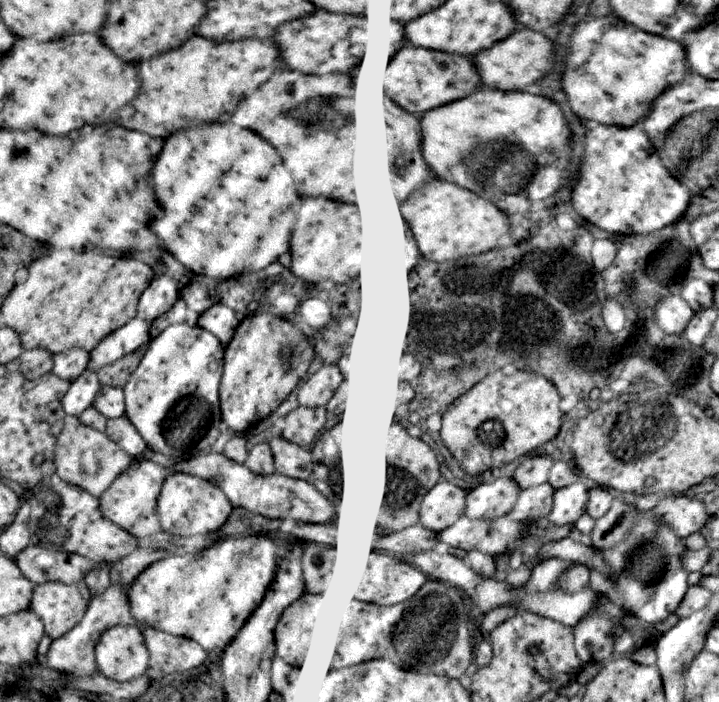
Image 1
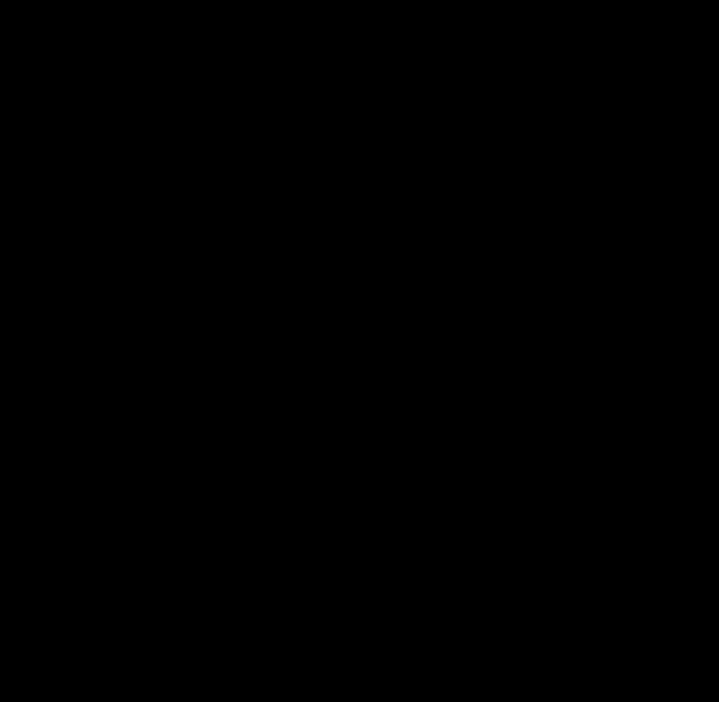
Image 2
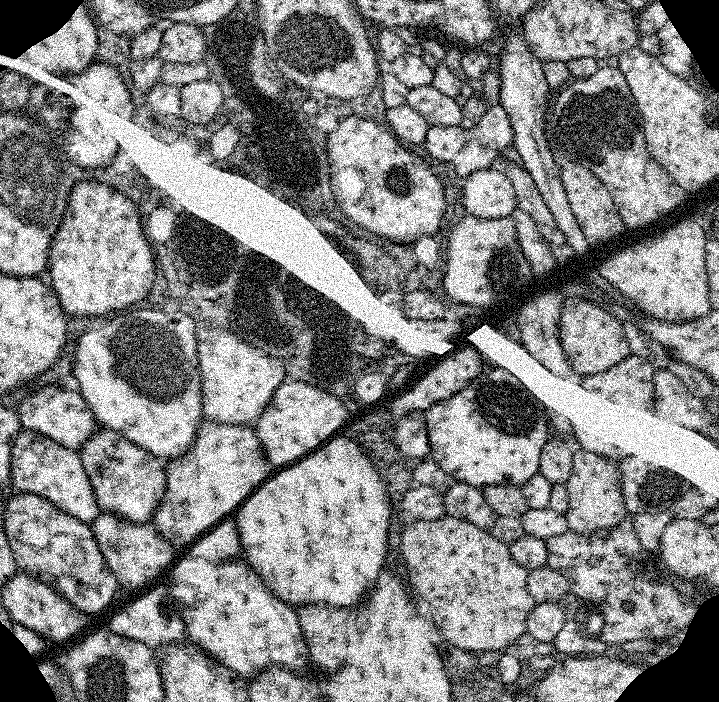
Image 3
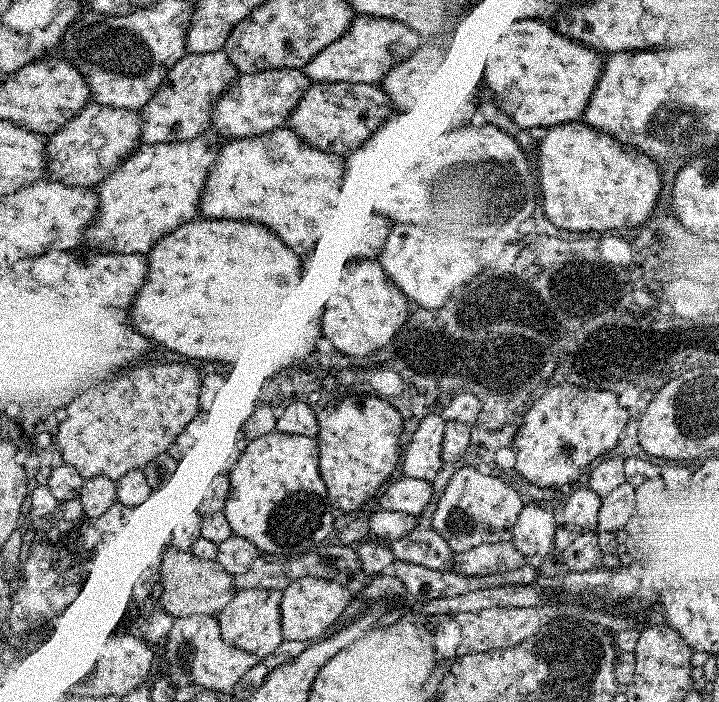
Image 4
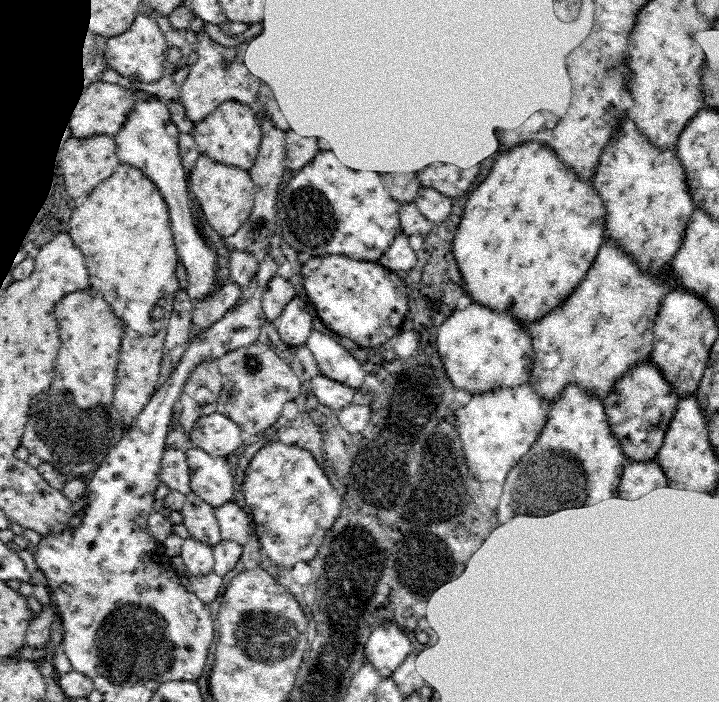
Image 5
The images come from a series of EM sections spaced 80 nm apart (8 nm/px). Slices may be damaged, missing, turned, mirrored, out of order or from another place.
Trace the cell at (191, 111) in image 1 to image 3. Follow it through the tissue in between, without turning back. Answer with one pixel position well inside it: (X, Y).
(229, 612)

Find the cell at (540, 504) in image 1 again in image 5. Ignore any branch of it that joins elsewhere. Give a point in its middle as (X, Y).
(200, 519)

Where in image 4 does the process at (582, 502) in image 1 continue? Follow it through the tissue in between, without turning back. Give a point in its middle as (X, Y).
(651, 495)

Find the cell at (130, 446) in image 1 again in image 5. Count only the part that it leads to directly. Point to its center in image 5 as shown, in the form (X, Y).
(300, 142)

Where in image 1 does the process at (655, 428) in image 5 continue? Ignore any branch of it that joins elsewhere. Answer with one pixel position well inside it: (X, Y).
(415, 79)

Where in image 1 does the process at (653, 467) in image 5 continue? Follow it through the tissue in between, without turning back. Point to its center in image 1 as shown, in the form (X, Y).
(523, 58)

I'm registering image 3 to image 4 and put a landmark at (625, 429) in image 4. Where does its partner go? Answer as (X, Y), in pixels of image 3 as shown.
(358, 116)

